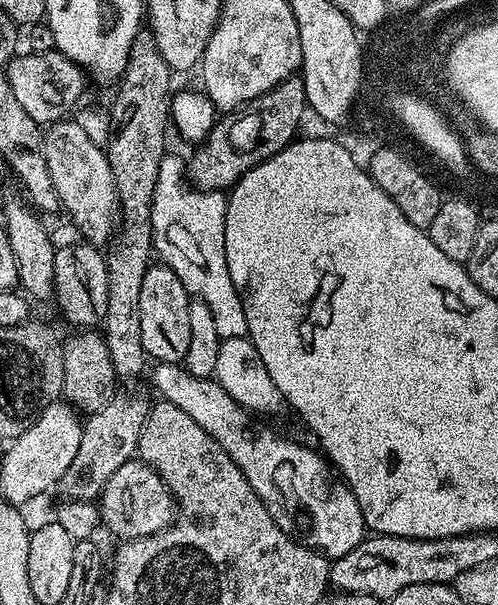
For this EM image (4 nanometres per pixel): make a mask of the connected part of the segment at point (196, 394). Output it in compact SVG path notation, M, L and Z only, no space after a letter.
M158 363L153 366L154 385L158 388L158 397L170 401L180 411L192 415L224 451L240 467L244 479L256 491L256 495L265 503L266 508L278 511L282 505L282 492L286 489L286 461L291 461L290 485L294 489L318 489L306 497L306 509L314 520L313 548L327 558L333 559L340 555L348 555L352 547L356 547L367 536L368 530L364 523L364 515L360 511L360 503L356 503L356 495L347 489L345 484L337 483L331 489L330 477L326 474L327 460L321 452L309 449L306 445L297 445L286 437L277 437L274 433L258 433L253 437L246 430L247 410L220 387L220 383L210 377L192 377L181 364Z

